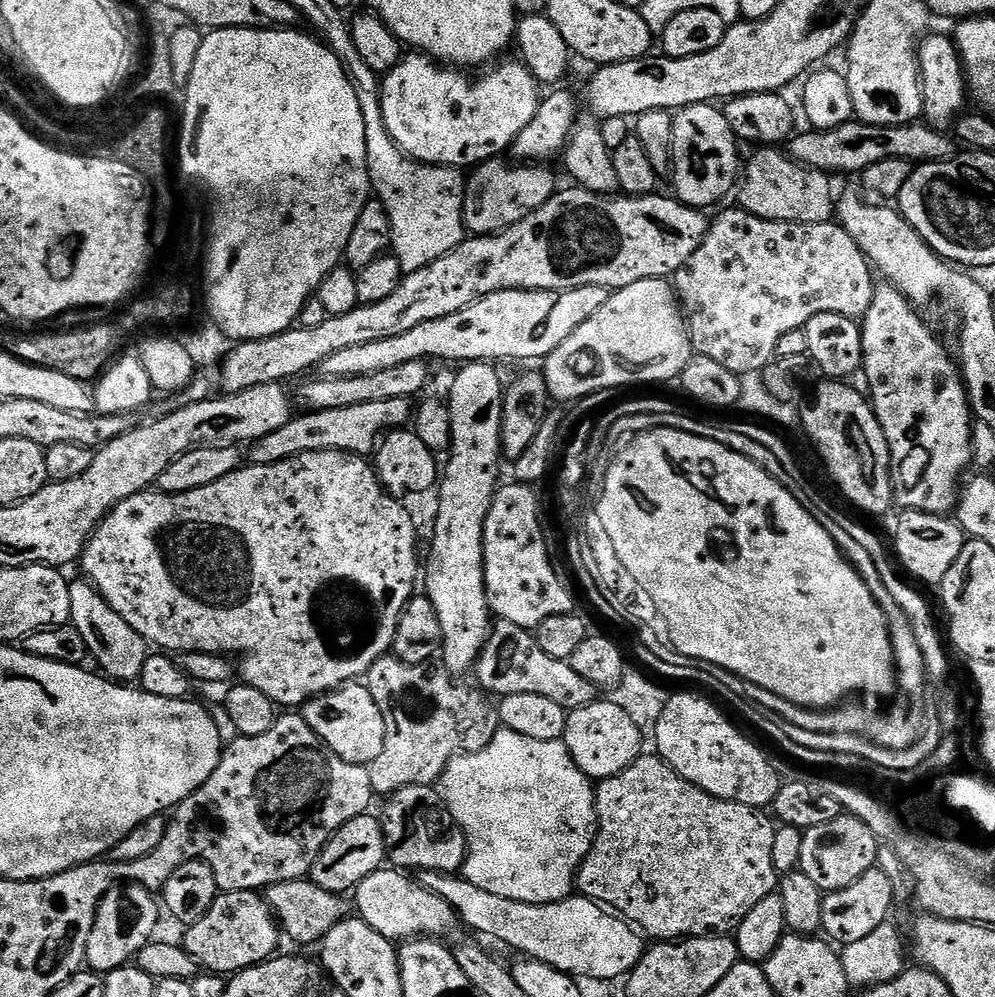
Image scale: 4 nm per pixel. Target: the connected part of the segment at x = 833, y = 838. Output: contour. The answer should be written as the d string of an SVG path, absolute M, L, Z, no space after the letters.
M842 814L834 818L834 822L805 828L803 833L798 871L807 874L825 894L842 890L850 886L850 882L858 882L866 870L877 867L878 841L870 826L866 826L866 822L857 816Z

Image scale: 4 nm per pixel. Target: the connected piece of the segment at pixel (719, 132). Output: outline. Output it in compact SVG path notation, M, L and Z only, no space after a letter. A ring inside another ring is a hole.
M715 103L711 104L695 104L694 106L686 106L679 109L673 115L673 138L672 138L672 157L671 157L671 167L670 167L670 177L672 176L672 184L676 187L676 192L674 191L675 199L679 200L682 204L688 204L692 208L699 208L701 210L708 210L711 204L716 204L728 191L735 189L738 184L738 173L742 168L742 156L740 160L740 152L736 147L738 147L738 141L736 135L730 130L730 122L726 122L723 111Z

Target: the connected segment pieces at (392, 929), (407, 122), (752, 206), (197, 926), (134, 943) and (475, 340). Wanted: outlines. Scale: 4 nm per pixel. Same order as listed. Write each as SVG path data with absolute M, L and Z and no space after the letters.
M391 866L381 868L379 872L370 874L370 878L366 878L361 884L357 884L354 895L356 895L354 908L355 911L356 908L360 911L357 912L359 919L365 920L371 928L378 930L378 934L382 934L387 940L393 942L403 942L417 938L444 938L447 932L452 932L455 928L458 928L456 911L450 906L450 902L438 898L438 894L426 890L411 875Z
M408 54L401 60L398 66L394 66L394 70L383 73L382 83L380 86L380 97L382 98L382 118L386 118L386 130L390 130L390 138L394 138L394 142L402 149L407 156L413 160L420 160L424 164L437 164L443 168L458 168L461 170L472 170L479 164L484 164L488 160L494 160L503 157L513 147L515 140L521 134L522 130L529 126L534 116L538 114L539 106L542 101L542 86L530 74L528 67L522 62L516 64L500 64L497 63L485 76L476 76L480 74L469 74L464 70L457 70L452 66L445 66L430 56L423 54Z
M760 146L753 152L756 153L749 160L747 157L746 167L742 172L742 183L738 188L739 207L758 218L778 222L813 224L833 219L838 204L834 196L832 200L829 173L820 172L816 168L805 168L776 146Z
M221 891L210 910L206 910L206 914L198 918L198 922L187 925L183 932L184 949L196 959L201 969L217 974L235 974L243 968L271 960L277 955L279 948L276 947L279 946L280 940L282 941L278 921L259 891Z
M117 882L104 895L98 906L94 926L90 930L90 942L86 942L84 955L87 967L97 974L107 974L115 968L131 965L138 953L153 943L156 927L160 924L162 908L157 897L147 892L141 884Z
M578 286L565 292L529 292L522 288L507 288L501 292L490 294L454 314L446 314L446 318L434 318L430 322L422 322L414 326L414 330L406 330L406 334L398 334L395 338L382 338L382 342L366 342L366 346L350 346L350 350L338 350L338 354L330 354L322 365L325 377L349 379L352 376L372 375L378 371L393 369L405 365L406 362L423 360L460 360L459 362L497 362L496 360L536 360L543 361L586 318L591 318L600 309L610 295L609 289L602 286Z

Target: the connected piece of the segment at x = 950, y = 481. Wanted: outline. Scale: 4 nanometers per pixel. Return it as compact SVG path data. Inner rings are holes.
M884 282L877 287L876 292L872 296L872 301L870 302L870 306L866 310L866 314L862 318L862 323L860 324L860 333L862 334L862 354L864 355L864 363L862 365L862 370L866 374L866 377L869 378L869 392L868 396L870 397L870 403L874 411L876 411L876 417L878 418L878 422L882 426L882 430L886 434L886 442L890 446L890 458L892 459L892 499L894 501L895 507L900 510L907 510L910 512L929 512L930 514L934 514L935 516L943 516L945 514L951 513L953 509L955 509L958 503L958 489L961 487L962 479L960 480L960 475L963 474L967 468L970 468L972 464L972 450L971 450L971 436L974 425L974 417L972 415L972 409L968 403L968 392L964 389L964 378L960 374L960 370L957 364L957 361L954 359L953 353L952 356L948 353L948 348L943 344L942 341L939 340L938 337L932 333L932 328L927 324L926 321L923 320L921 313L917 311L917 309L912 307L912 303L906 299L902 293L899 292L898 289L892 287L891 284Z

